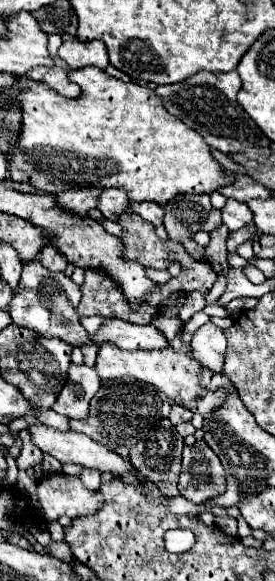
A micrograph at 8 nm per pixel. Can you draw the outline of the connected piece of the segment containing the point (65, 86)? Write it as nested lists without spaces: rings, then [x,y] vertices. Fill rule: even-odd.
[[[56,54],[54,58],[56,58],[56,64],[52,68],[34,68],[26,74],[26,78],[34,82],[44,82],[66,98],[74,98],[74,100],[80,98],[80,86],[76,86],[74,82],[68,82],[68,72],[70,72],[68,64],[60,60]]]

